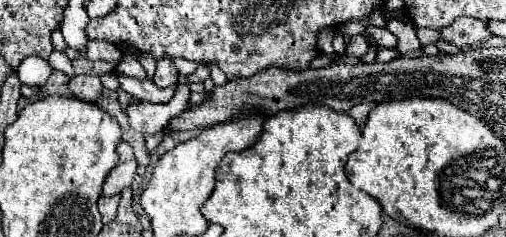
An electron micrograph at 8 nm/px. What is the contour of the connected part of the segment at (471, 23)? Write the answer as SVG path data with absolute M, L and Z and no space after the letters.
M458 18L454 24L442 30L442 38L458 48L470 48L490 38L490 34L486 30L486 22L478 22L476 18Z

